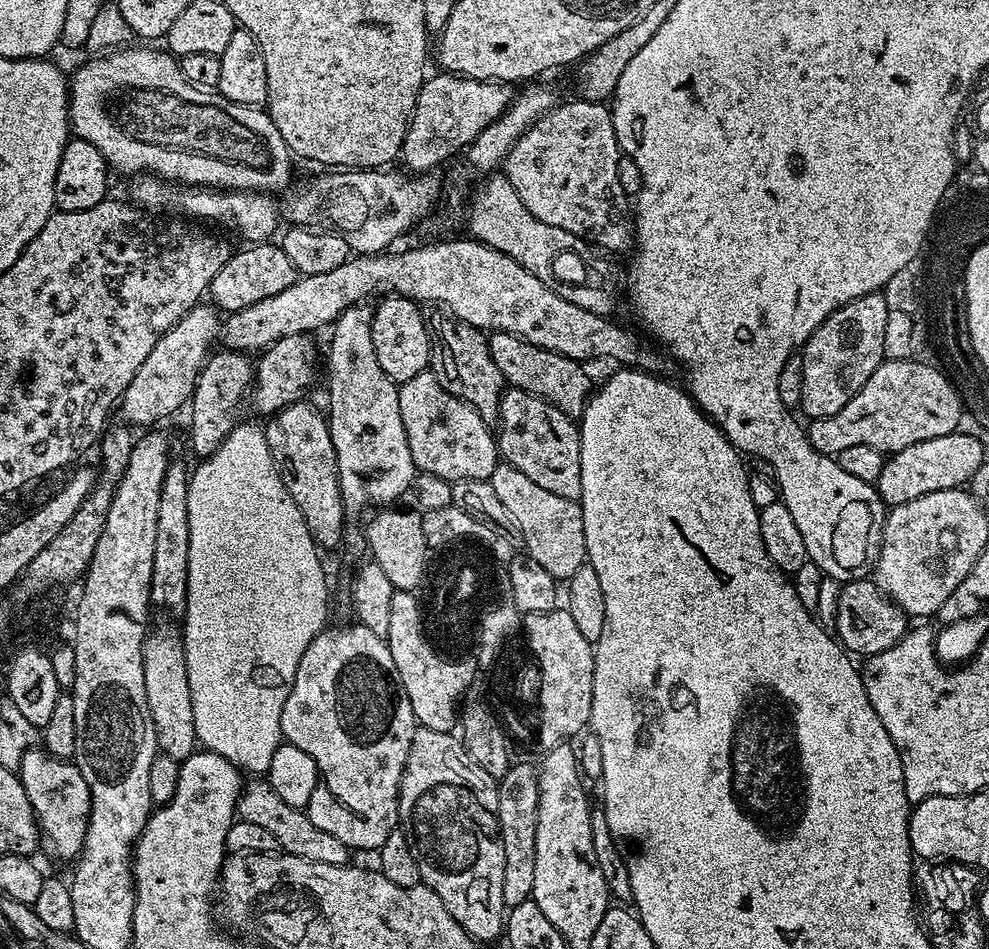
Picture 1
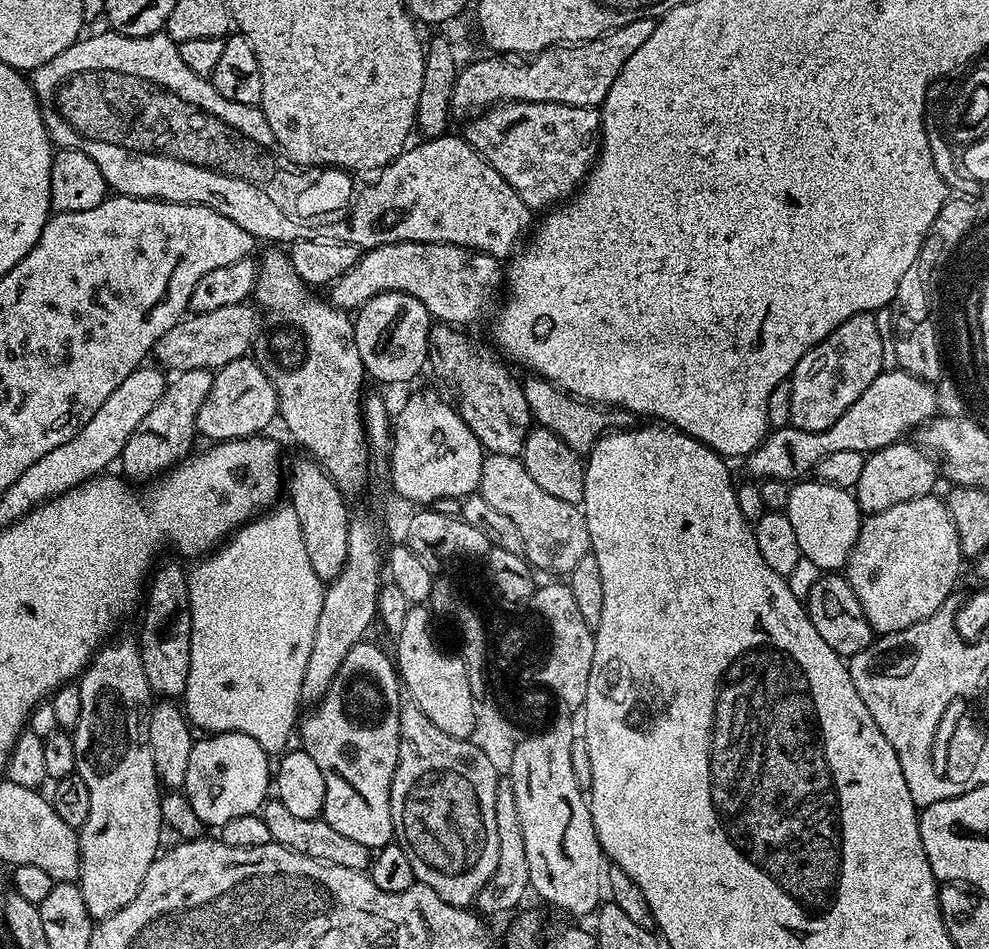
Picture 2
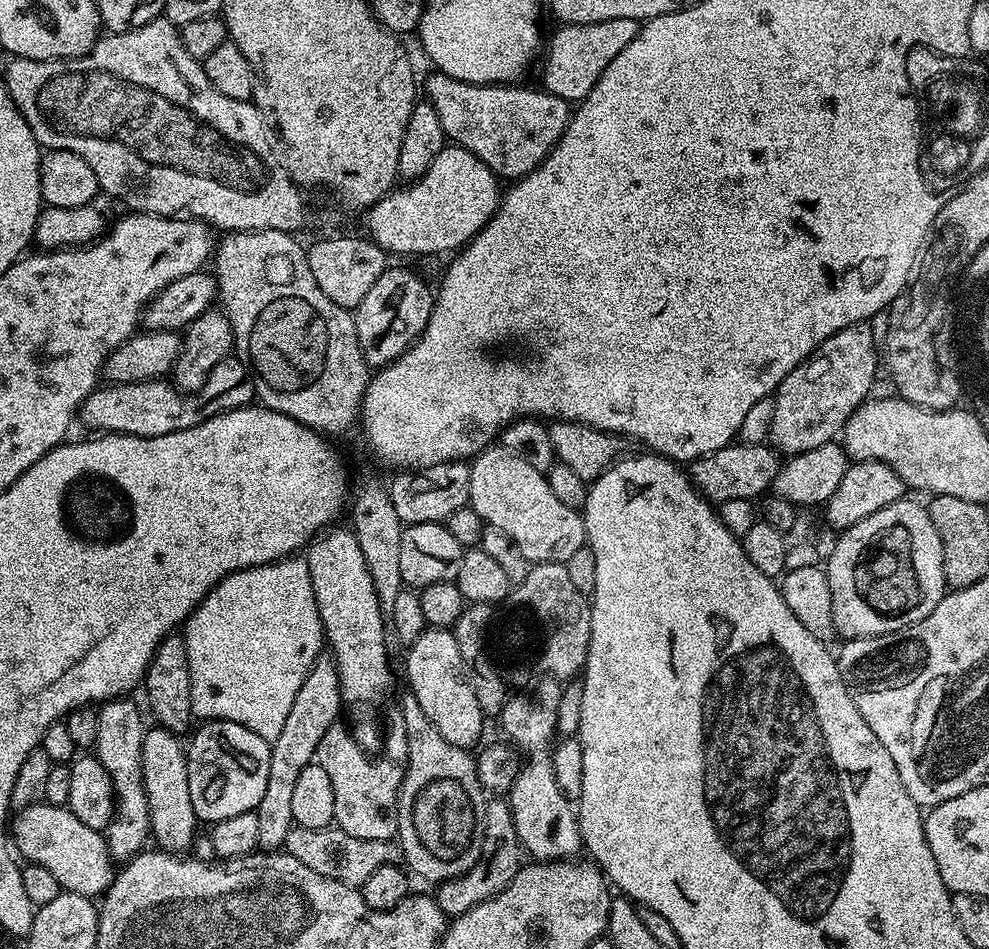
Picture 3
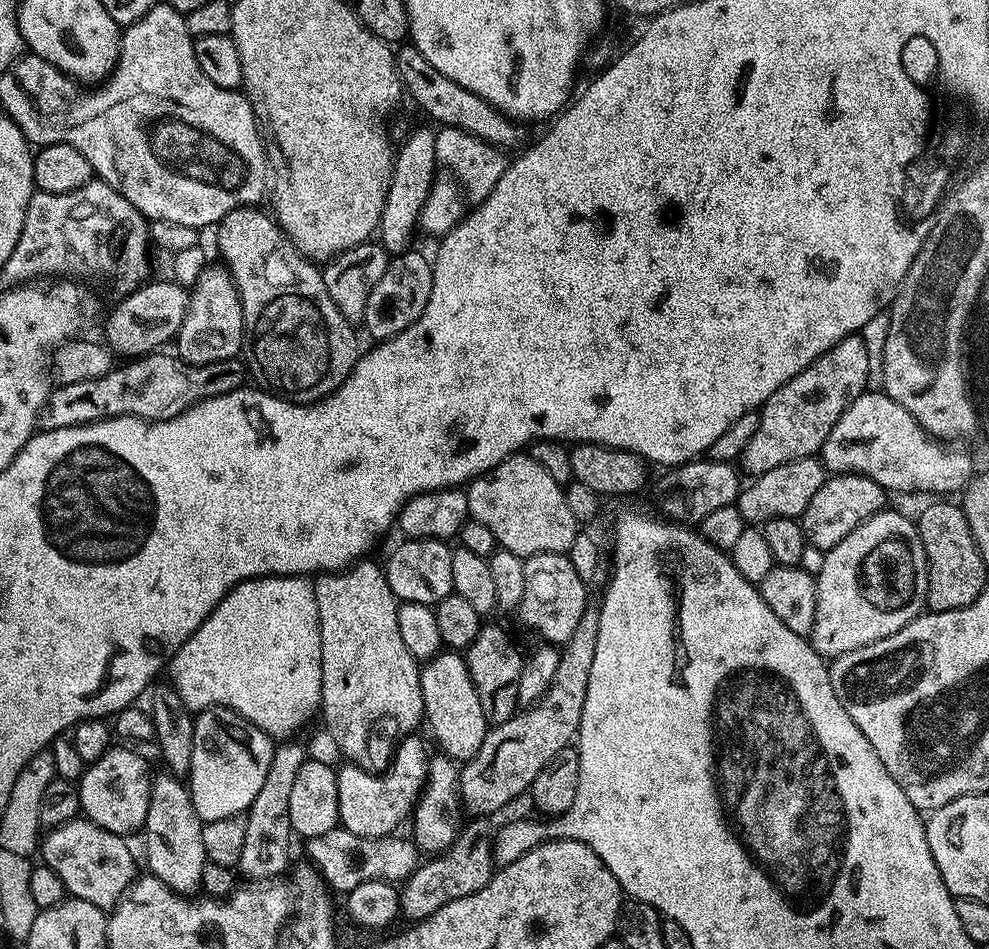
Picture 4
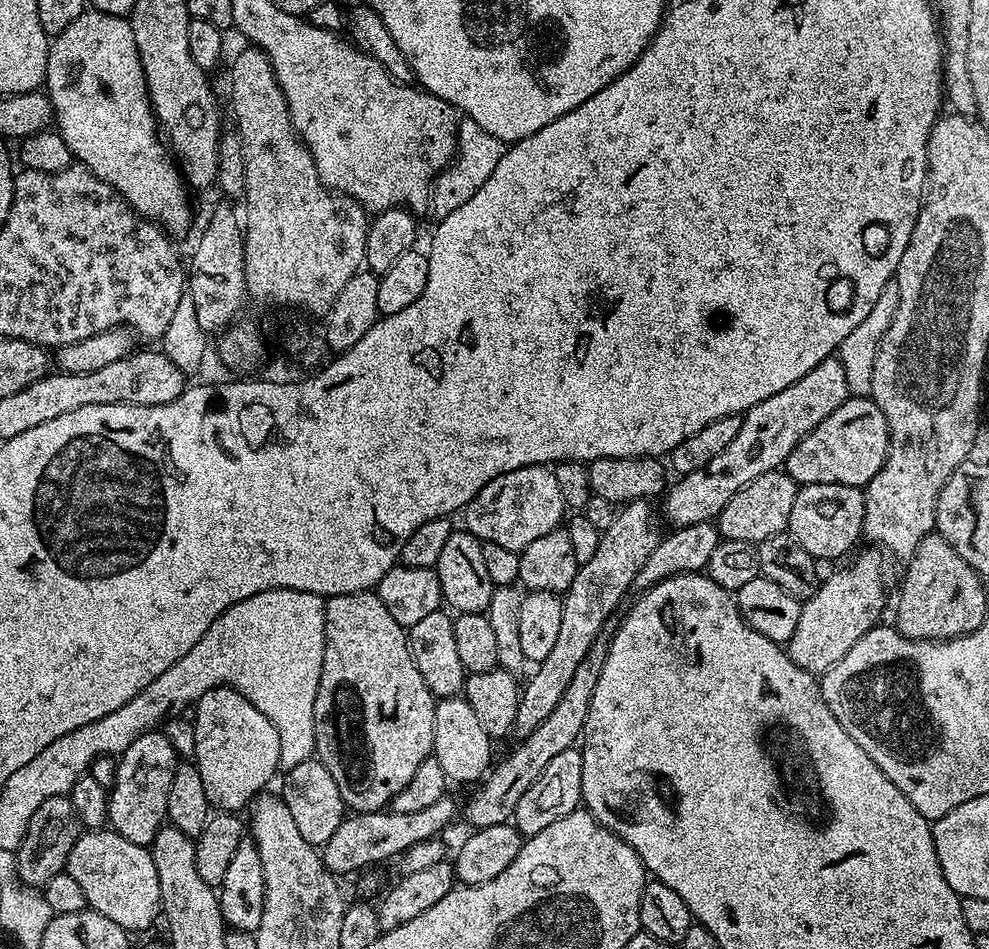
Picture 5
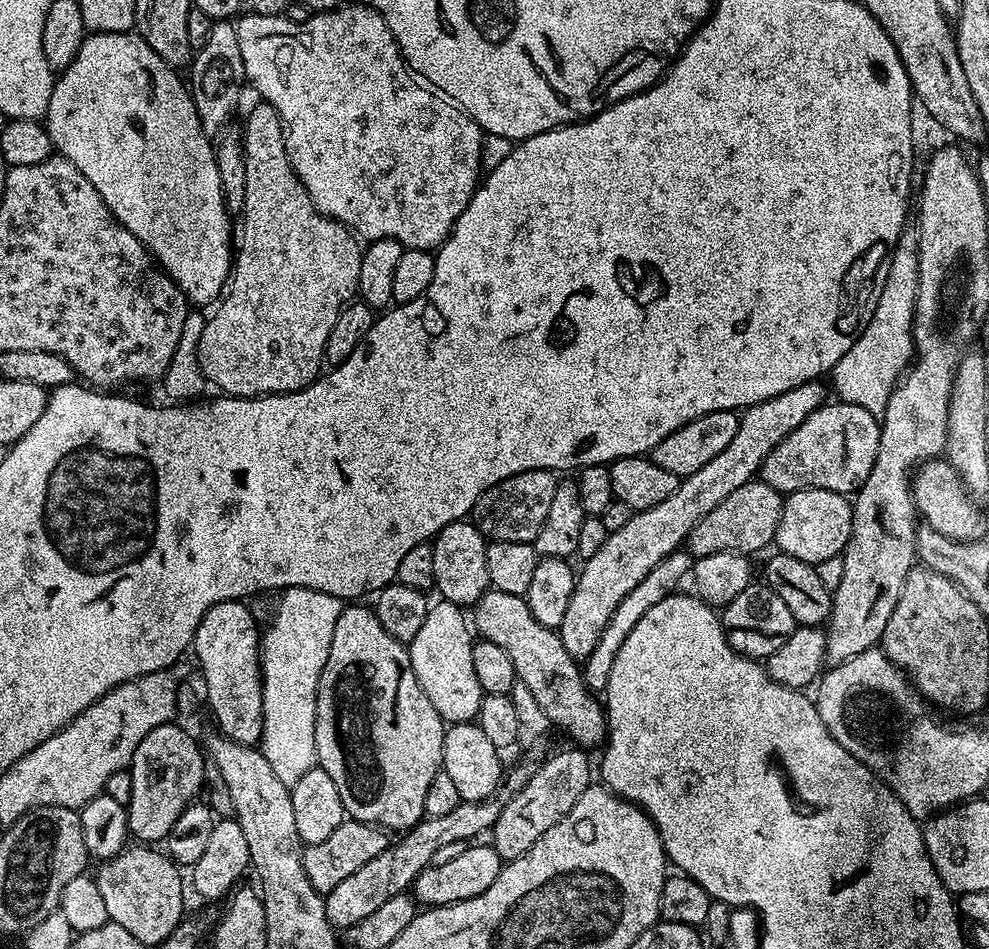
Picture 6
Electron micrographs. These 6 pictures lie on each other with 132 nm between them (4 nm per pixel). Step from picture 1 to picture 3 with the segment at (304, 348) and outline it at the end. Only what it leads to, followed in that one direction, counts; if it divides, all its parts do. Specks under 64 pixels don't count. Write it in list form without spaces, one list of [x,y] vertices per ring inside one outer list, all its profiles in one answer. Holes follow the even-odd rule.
[[[238,358],[218,362],[198,391],[183,393],[167,379],[147,380],[133,384],[97,386],[80,404],[79,423],[104,434],[125,436],[161,436],[198,426],[219,412],[247,408],[253,403],[254,389],[248,367]]]

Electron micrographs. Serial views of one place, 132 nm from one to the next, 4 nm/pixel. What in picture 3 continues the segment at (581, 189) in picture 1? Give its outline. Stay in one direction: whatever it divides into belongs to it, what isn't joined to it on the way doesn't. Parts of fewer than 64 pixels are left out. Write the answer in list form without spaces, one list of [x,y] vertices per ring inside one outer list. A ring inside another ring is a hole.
[[[432,70],[432,73],[428,76],[428,81],[423,81],[422,92],[426,95],[427,103],[434,106],[434,112],[438,114],[438,122],[442,122],[442,130],[444,131],[445,137],[453,145],[470,150],[475,156],[482,162],[486,162],[486,166],[491,172],[495,172],[497,177],[503,178],[508,182],[515,182],[520,179],[521,176],[528,176],[532,173],[539,164],[542,163],[552,153],[552,148],[562,138],[562,134],[566,130],[568,121],[572,119],[573,109],[570,107],[569,101],[558,98],[554,94],[545,92],[543,90],[537,90],[535,92],[532,88],[516,88],[520,86],[513,86],[512,84],[467,84],[462,82],[458,78],[450,78],[445,72],[439,70]]]

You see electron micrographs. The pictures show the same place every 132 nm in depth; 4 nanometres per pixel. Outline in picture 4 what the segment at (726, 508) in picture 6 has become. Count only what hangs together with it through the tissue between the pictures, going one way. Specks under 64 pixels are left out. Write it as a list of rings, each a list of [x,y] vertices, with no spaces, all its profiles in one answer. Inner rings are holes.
[[[804,456],[801,460],[791,460],[782,466],[774,466],[774,470],[766,470],[766,474],[748,482],[752,484],[745,483],[736,497],[736,509],[752,526],[763,526],[772,519],[795,520],[806,510],[810,498],[824,485],[825,479],[826,470],[819,459]]]

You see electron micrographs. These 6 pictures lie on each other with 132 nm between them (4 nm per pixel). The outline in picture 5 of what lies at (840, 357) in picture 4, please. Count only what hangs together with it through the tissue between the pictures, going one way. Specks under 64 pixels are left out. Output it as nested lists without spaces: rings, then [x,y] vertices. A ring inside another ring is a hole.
[[[835,355],[828,356],[810,374],[802,374],[798,382],[786,386],[786,390],[778,390],[778,394],[770,394],[766,402],[758,402],[748,412],[743,413],[738,435],[722,450],[722,454],[702,470],[694,470],[690,474],[679,477],[663,493],[664,516],[669,520],[672,528],[682,526],[694,526],[694,522],[712,522],[719,517],[720,512],[754,478],[758,478],[767,472],[775,472],[787,460],[790,450],[798,446],[798,442],[822,418],[830,418],[838,406],[849,399],[850,393],[846,386],[846,370],[842,368],[842,362]],[[673,487],[673,488],[672,488]],[[672,488],[672,489],[671,489]]]

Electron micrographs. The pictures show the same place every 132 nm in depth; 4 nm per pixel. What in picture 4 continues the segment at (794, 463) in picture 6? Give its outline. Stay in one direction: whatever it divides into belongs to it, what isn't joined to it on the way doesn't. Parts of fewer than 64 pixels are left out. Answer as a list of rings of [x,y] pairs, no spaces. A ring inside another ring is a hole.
[[[865,390],[845,408],[820,447],[818,459],[829,473],[865,476],[892,492],[952,492],[963,489],[970,479],[968,460],[960,452],[947,452],[943,443],[929,437],[915,418],[883,391]]]

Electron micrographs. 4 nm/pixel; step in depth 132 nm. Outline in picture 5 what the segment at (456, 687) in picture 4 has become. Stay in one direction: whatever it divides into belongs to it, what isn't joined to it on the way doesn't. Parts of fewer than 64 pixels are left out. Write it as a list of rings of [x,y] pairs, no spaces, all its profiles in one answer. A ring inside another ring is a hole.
[[[450,696],[441,699],[436,706],[434,718],[434,742],[432,755],[436,757],[438,766],[448,775],[449,781],[460,784],[472,784],[483,781],[486,773],[493,767],[492,756],[494,741],[482,730],[474,710],[460,696]]]

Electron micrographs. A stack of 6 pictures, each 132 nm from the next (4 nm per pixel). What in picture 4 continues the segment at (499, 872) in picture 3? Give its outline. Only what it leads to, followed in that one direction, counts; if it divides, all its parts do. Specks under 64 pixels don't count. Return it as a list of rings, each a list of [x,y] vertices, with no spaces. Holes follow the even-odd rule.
[[[472,822],[468,829],[461,831],[457,835],[454,843],[450,847],[445,848],[443,852],[433,855],[431,858],[425,859],[420,867],[416,869],[416,873],[409,880],[403,881],[400,893],[400,916],[403,919],[419,922],[427,918],[430,914],[434,914],[442,906],[446,906],[446,902],[457,900],[458,898],[466,898],[466,894],[474,894],[478,890],[482,890],[482,886],[486,886],[488,881],[494,875],[494,865],[490,859],[490,832],[483,828],[483,823]]]

